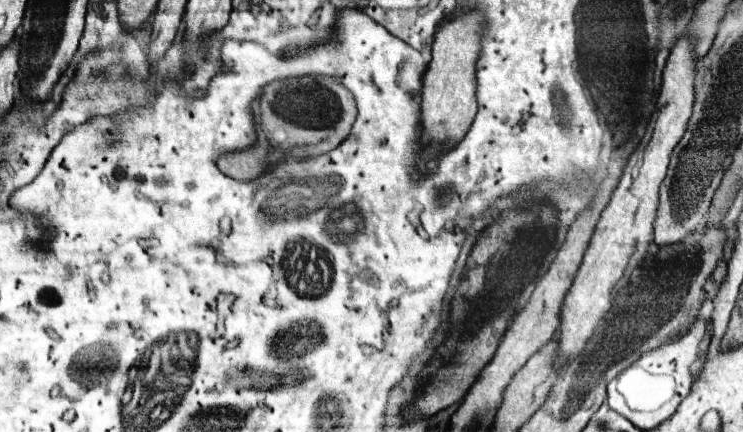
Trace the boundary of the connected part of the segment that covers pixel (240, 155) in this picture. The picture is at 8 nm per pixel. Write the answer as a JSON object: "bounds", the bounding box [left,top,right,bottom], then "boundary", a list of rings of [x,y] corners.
{"bounds":[215,76,357,180],"boundary":[[[301,76],[301,78],[287,78],[287,80],[275,80],[265,88],[265,94],[255,98],[251,104],[251,112],[253,112],[253,120],[255,120],[255,132],[257,132],[257,142],[253,146],[249,146],[247,150],[239,150],[239,152],[227,152],[221,154],[215,162],[217,168],[235,178],[235,180],[253,180],[259,174],[265,172],[267,168],[267,154],[269,150],[277,150],[281,148],[281,152],[275,152],[275,156],[279,154],[287,154],[287,156],[299,156],[299,158],[311,158],[317,154],[325,154],[333,148],[337,148],[347,136],[349,130],[355,122],[357,116],[357,106],[355,106],[355,98],[353,94],[333,76]]]}

